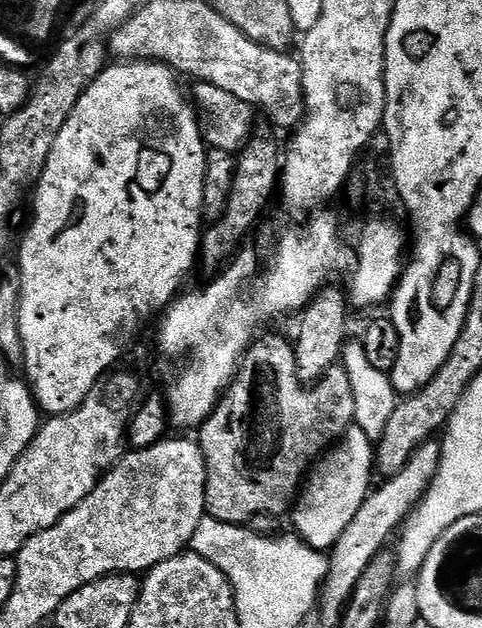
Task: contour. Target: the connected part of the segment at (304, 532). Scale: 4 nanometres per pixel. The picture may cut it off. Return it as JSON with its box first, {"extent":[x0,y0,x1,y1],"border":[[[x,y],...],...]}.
{"extent":[290,424,374,552],"border":[[[359,424],[345,430],[339,440],[328,447],[309,469],[290,511],[295,537],[305,542],[310,549],[321,552],[331,551],[332,546],[346,532],[350,520],[358,508],[367,500],[373,489],[374,442]]]}

